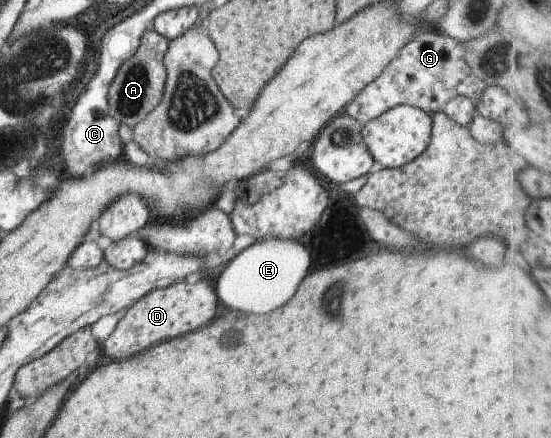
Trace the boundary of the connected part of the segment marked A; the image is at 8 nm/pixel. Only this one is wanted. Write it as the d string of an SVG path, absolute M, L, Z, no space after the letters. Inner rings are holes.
M145 31L134 55L119 65L106 96L109 118L112 118L118 125L132 129L160 102L166 79L163 59L168 44L169 42L156 32Z

